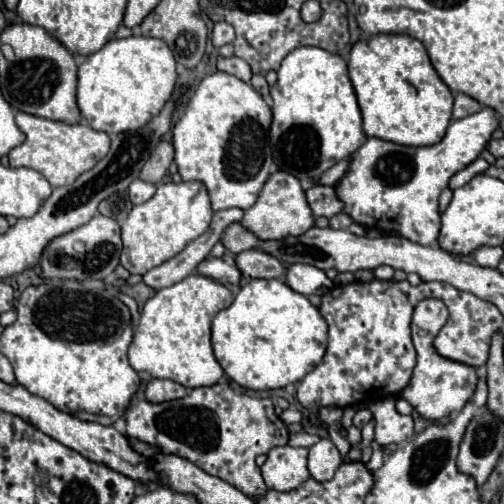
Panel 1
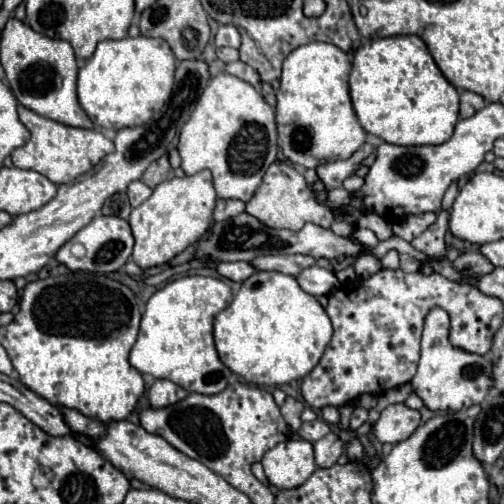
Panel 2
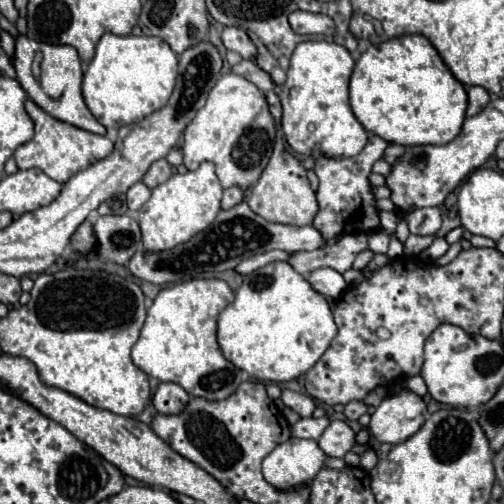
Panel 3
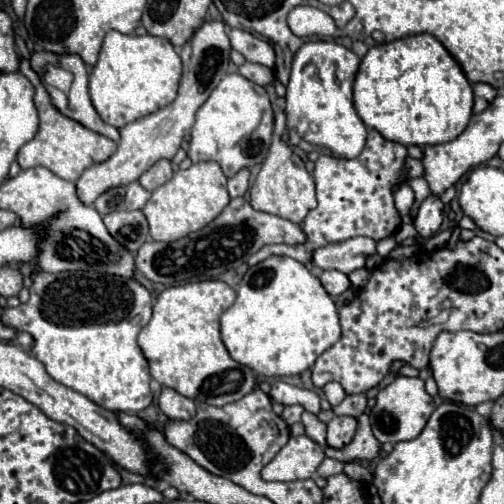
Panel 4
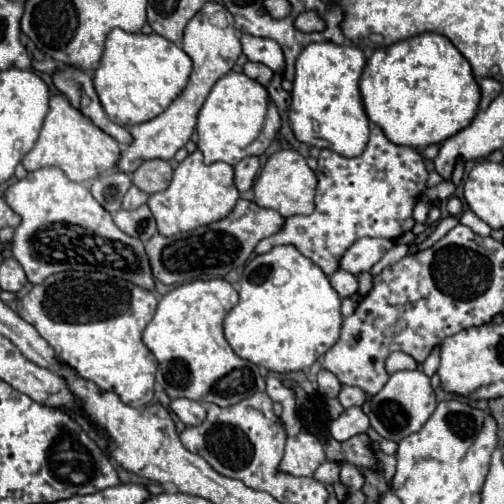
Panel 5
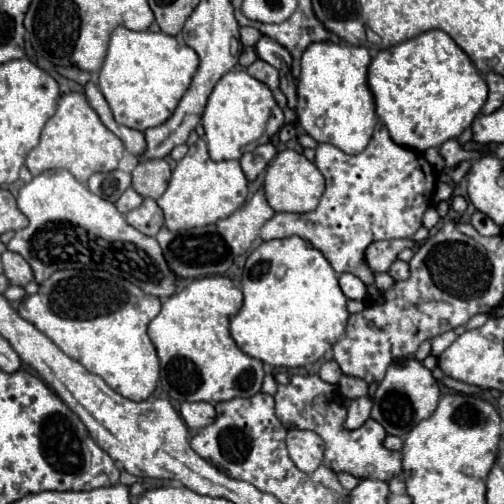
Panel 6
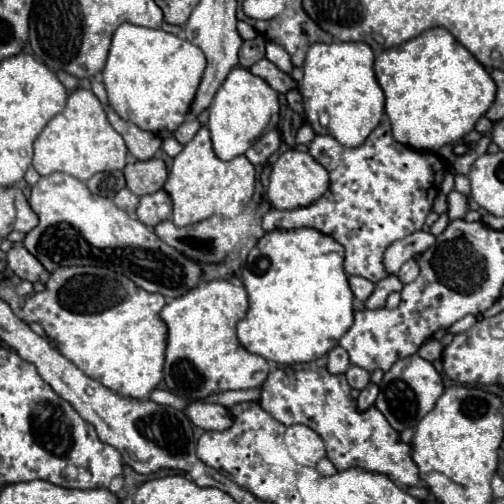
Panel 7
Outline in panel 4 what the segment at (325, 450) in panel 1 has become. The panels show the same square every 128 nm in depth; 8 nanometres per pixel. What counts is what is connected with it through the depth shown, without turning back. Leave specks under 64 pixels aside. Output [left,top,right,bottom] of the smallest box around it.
[326,416,356,448]

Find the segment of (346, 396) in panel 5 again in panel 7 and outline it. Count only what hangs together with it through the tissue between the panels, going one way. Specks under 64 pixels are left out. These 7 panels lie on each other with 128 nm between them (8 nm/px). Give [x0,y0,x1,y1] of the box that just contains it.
[344,366,370,390]

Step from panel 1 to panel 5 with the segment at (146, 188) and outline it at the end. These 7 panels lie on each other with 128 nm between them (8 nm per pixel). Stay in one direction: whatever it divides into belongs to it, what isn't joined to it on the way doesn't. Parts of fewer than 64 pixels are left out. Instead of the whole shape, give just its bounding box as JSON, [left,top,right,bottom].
[122,186,148,210]

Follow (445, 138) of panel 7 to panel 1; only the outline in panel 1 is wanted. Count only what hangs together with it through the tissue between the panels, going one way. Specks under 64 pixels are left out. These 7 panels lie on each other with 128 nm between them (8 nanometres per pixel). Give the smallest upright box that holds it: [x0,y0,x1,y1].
[348,34,454,146]

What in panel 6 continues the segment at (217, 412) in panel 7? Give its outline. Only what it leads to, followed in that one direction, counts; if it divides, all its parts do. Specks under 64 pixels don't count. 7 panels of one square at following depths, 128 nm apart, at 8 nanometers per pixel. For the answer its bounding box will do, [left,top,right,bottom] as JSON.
[180,402,216,428]

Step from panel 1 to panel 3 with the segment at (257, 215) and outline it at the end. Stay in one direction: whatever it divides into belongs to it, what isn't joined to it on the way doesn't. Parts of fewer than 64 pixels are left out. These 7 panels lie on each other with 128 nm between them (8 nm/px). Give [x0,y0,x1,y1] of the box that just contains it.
[248,140,318,226]

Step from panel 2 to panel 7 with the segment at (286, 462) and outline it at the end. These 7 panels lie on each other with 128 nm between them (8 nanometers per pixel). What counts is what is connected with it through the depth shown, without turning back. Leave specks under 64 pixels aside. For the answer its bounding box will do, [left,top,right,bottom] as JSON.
[284,424,326,468]

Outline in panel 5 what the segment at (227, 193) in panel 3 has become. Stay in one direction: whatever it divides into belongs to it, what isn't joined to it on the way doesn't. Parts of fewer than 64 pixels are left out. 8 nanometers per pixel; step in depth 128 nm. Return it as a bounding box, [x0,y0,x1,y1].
[234,158,260,192]

